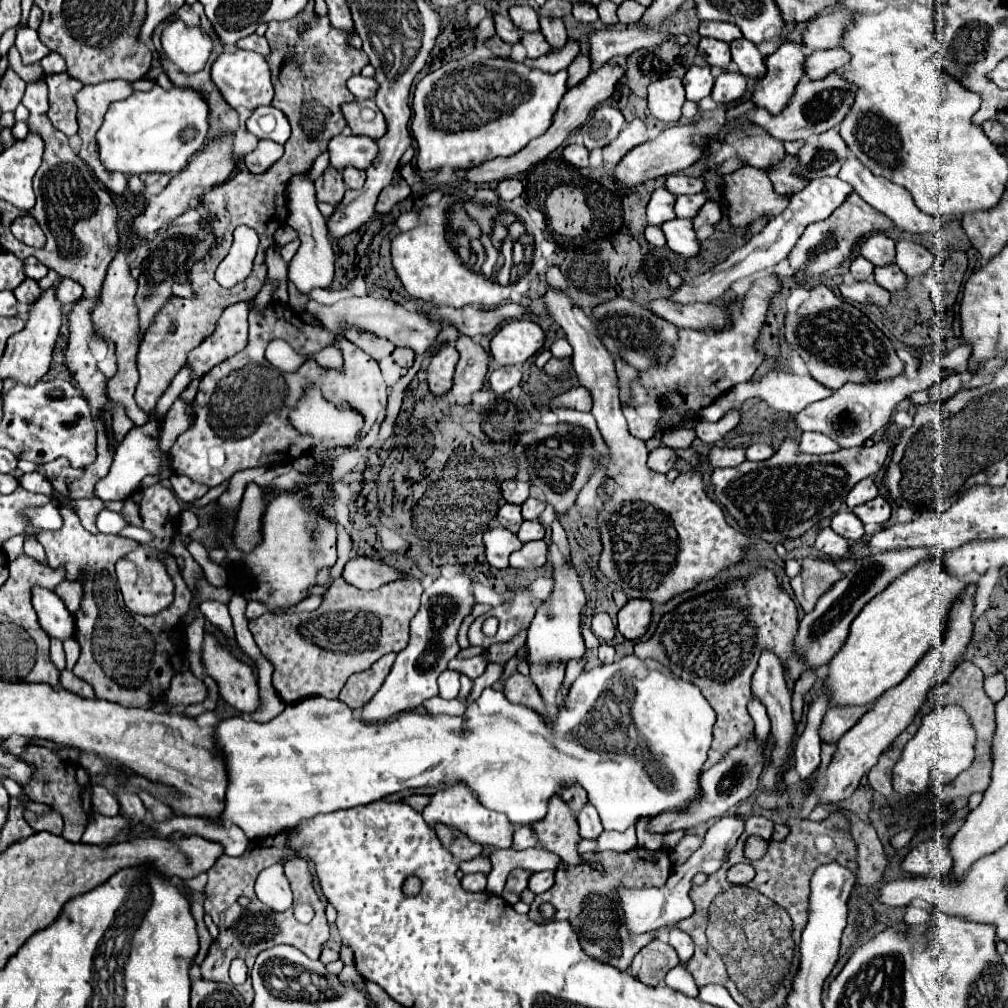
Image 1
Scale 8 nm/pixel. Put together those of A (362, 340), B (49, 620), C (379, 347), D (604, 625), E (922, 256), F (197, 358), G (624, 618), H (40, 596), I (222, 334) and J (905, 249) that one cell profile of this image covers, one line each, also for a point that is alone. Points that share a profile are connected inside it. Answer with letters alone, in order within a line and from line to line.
A C
B H
D
E J
F I
G

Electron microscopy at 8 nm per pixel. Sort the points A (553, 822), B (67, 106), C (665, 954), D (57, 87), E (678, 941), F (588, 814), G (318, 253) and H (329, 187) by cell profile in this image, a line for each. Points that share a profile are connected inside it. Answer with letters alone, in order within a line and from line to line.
A
B D
C
E
F
G
H

